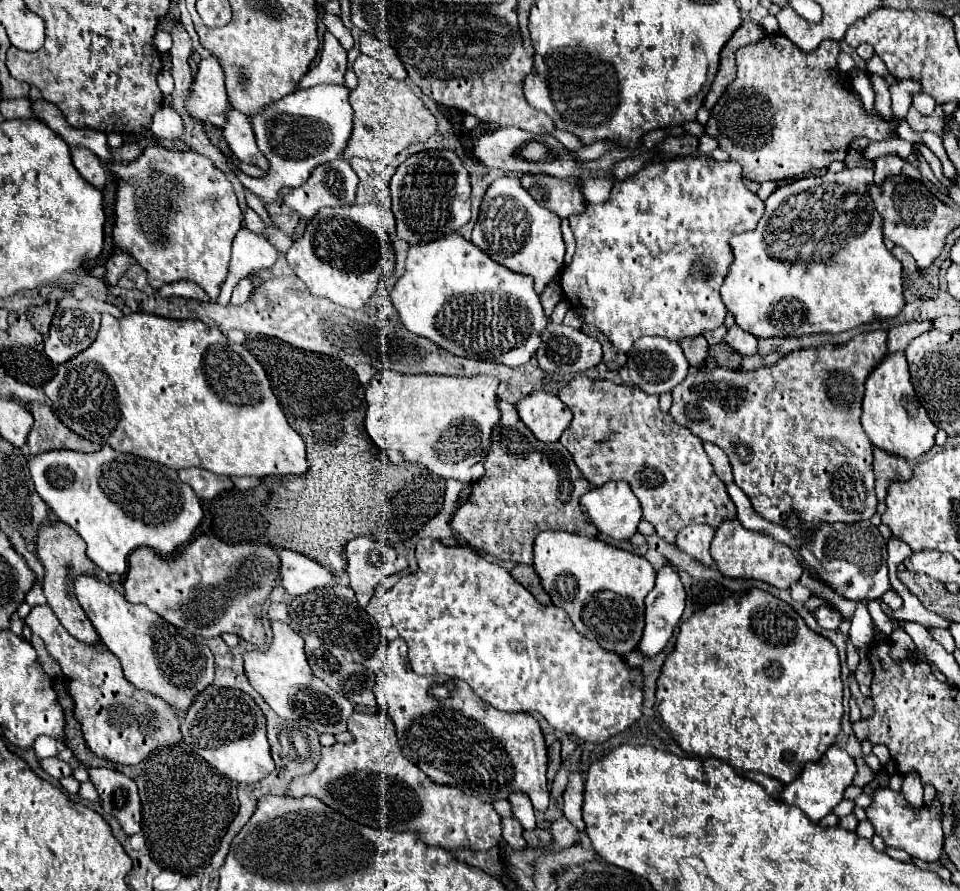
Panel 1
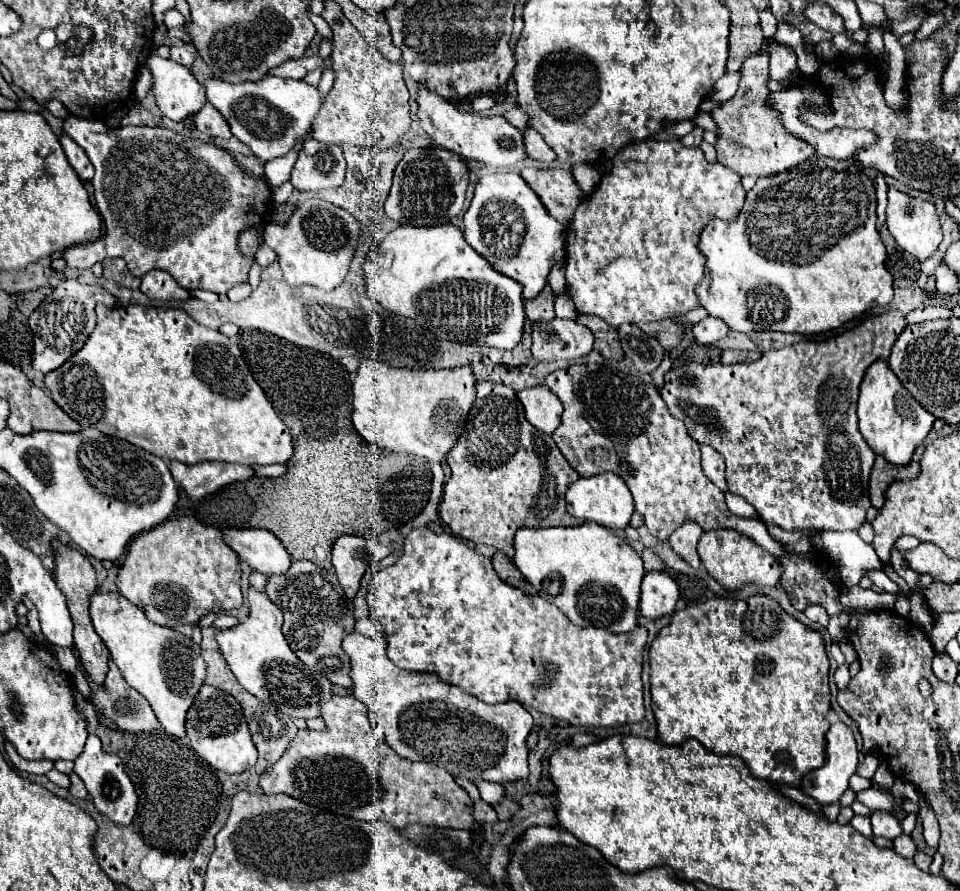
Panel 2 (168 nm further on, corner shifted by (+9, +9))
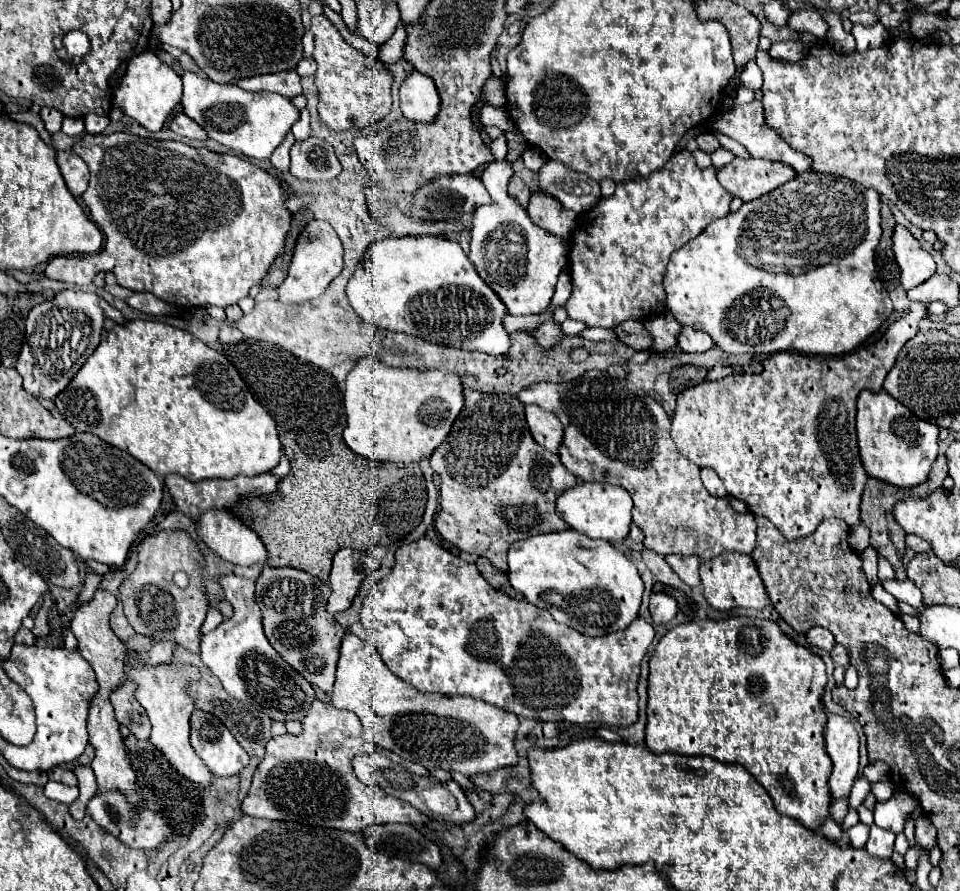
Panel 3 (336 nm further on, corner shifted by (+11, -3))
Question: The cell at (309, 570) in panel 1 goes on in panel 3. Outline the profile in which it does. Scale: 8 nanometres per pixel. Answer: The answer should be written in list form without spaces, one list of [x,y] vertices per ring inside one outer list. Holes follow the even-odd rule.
[[[211,509],[211,511],[203,513],[197,523],[197,533],[209,549],[213,549],[221,559],[225,559],[233,565],[243,565],[243,567],[259,565],[259,567],[263,567],[267,563],[269,555],[267,555],[263,541],[257,537],[257,533],[251,531],[249,527],[245,527],[239,519],[235,519],[225,509]]]

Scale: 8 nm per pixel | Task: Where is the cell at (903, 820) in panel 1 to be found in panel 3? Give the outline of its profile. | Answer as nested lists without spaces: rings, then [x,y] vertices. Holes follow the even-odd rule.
[[[871,827],[871,837],[865,845],[865,851],[873,857],[879,859],[889,859],[893,853],[893,841],[895,841],[895,833],[891,831],[883,831],[881,827]]]

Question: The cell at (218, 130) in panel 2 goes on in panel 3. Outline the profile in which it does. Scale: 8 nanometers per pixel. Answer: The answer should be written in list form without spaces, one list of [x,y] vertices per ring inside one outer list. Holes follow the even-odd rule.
[[[179,113],[177,117],[173,117],[171,121],[171,131],[175,131],[181,137],[187,139],[199,139],[199,141],[207,141],[207,133],[203,131],[203,127],[199,127],[191,117],[187,117],[185,113]]]

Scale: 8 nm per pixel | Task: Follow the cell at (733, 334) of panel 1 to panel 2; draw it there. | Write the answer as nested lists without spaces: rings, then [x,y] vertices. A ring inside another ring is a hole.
[[[705,317],[703,321],[699,321],[697,325],[693,325],[693,337],[697,343],[701,345],[709,345],[719,341],[721,337],[725,337],[729,333],[729,329],[725,327],[725,323],[721,323],[721,319],[717,317]]]

